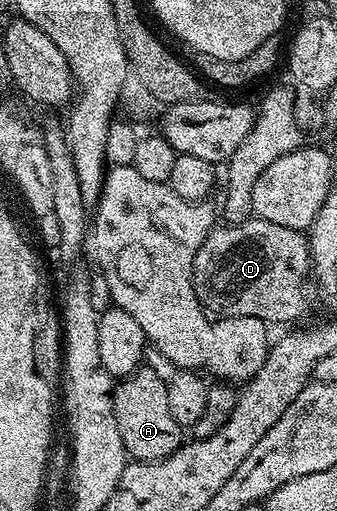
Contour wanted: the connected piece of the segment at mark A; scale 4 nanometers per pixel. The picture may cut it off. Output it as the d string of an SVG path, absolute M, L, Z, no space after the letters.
M141 366L123 377L112 389L118 434L122 438L125 453L133 461L153 464L155 460L165 460L185 443L185 433L180 424L174 422L174 414L170 414L170 402L166 398L167 389L167 380L158 378L158 374L154 374L154 370L147 366Z

